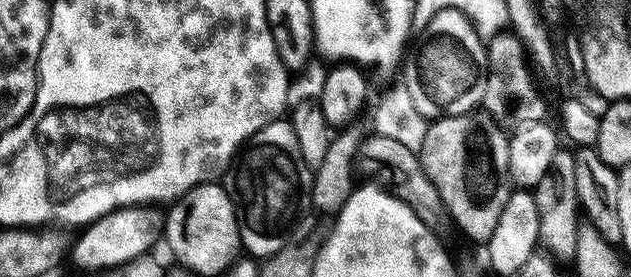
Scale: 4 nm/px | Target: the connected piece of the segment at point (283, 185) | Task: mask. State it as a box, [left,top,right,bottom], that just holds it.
[235,122,314,261]

